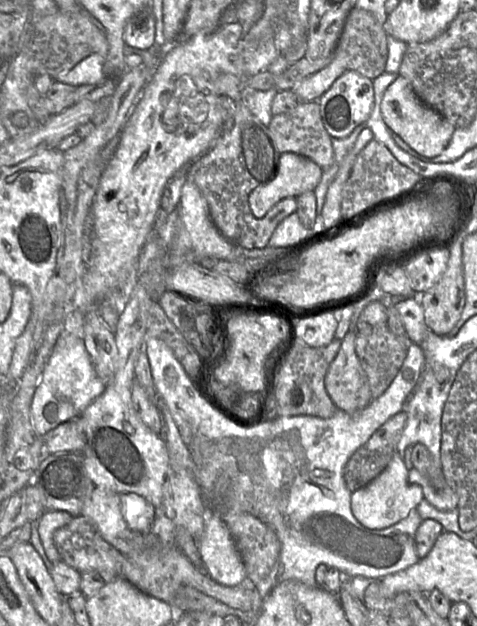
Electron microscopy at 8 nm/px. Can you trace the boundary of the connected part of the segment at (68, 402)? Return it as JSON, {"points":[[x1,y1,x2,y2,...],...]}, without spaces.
{"points":[[64,330,46,362,31,400,33,429,43,436,58,425,77,418,105,389,106,384,96,374,82,336]]}

